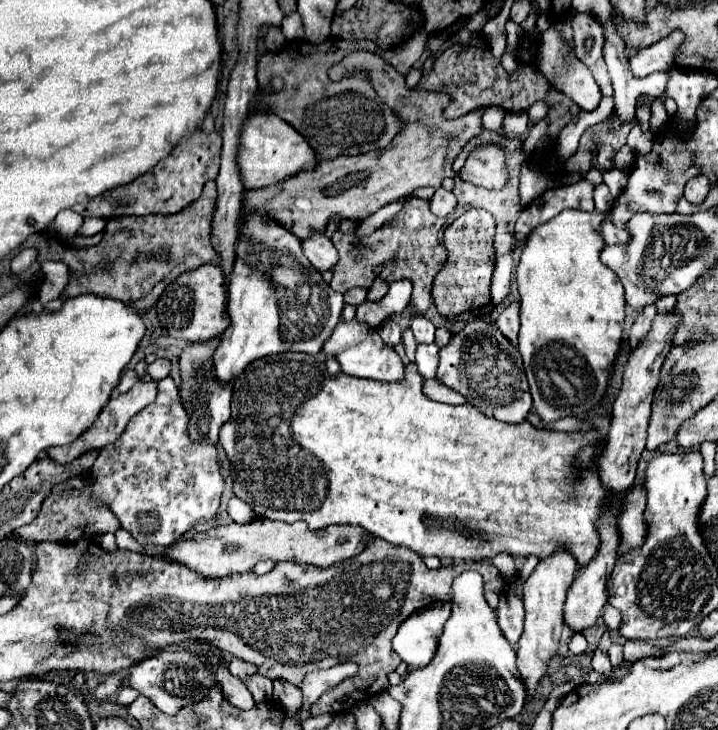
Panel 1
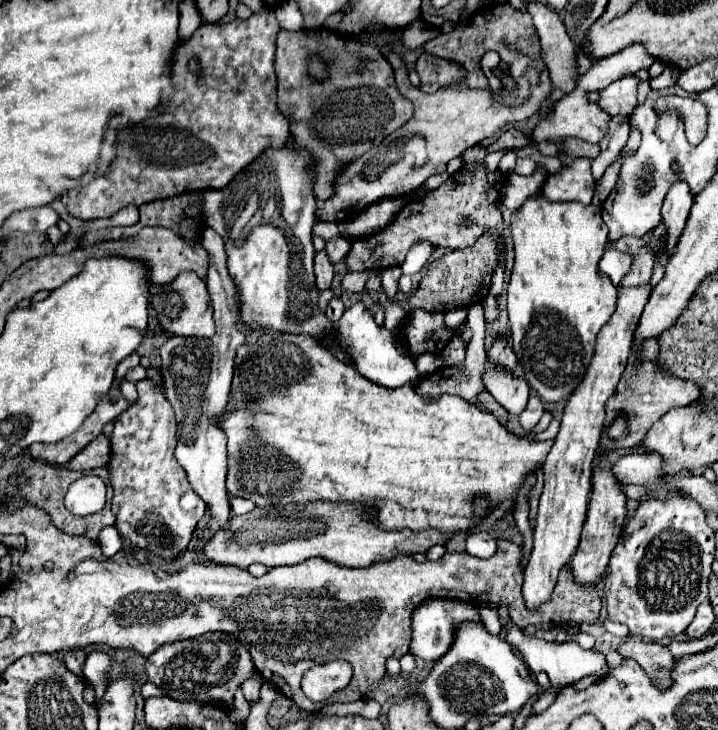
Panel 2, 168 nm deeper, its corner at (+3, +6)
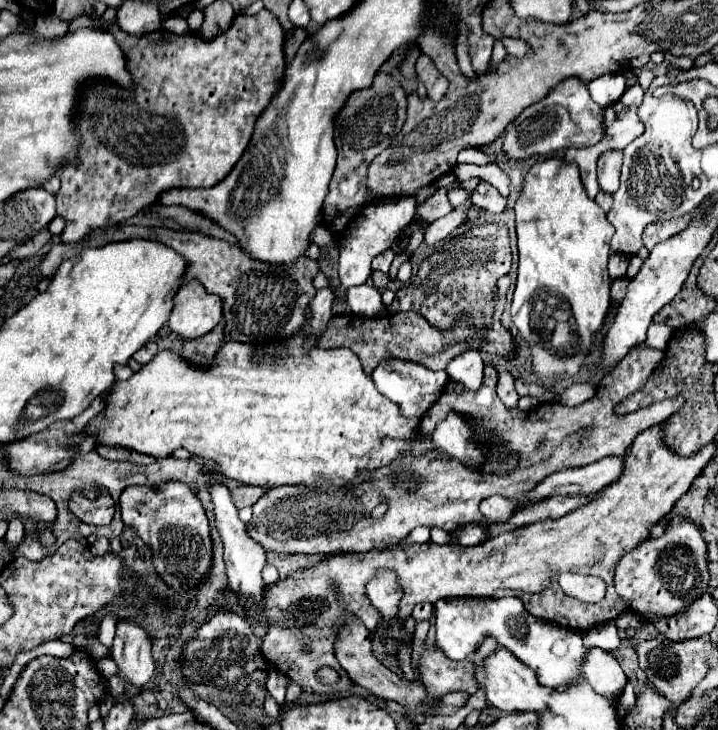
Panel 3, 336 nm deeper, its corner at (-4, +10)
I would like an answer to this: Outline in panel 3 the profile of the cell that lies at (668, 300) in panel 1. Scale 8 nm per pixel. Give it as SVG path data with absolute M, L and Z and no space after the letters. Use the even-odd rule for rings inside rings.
M685 215L685 217L677 217L673 221L657 221L657 223L651 223L645 227L645 233L643 233L643 245L647 249L653 249L657 243L681 233L691 221L691 215Z

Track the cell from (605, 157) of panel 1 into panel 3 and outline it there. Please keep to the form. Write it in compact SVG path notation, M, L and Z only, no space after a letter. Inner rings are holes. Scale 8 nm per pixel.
M565 79L559 85L555 85L545 99L539 103L527 107L511 125L505 129L503 135L503 153L511 161L525 161L535 155L547 155L551 151L567 149L567 147L587 147L597 143L605 129L601 121L603 107L597 105L587 91L587 85L583 81Z

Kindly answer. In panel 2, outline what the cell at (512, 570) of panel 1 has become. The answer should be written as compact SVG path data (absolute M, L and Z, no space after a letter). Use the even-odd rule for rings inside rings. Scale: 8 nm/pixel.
M478 531L478 533L470 533L466 539L466 551L470 555L488 559L496 553L496 539L490 537L486 531Z

